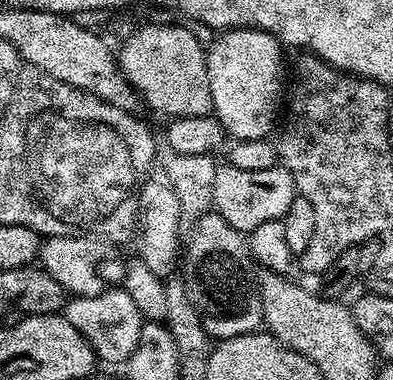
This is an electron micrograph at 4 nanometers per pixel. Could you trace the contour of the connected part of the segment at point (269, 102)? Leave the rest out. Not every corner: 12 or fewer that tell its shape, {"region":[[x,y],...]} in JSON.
{"region":[[223,30],[206,50],[212,111],[231,139],[279,121],[283,43]]}

